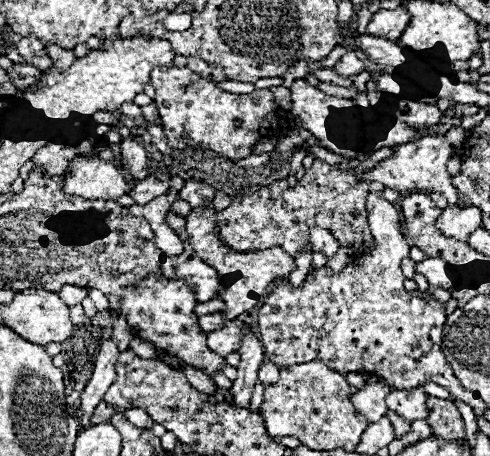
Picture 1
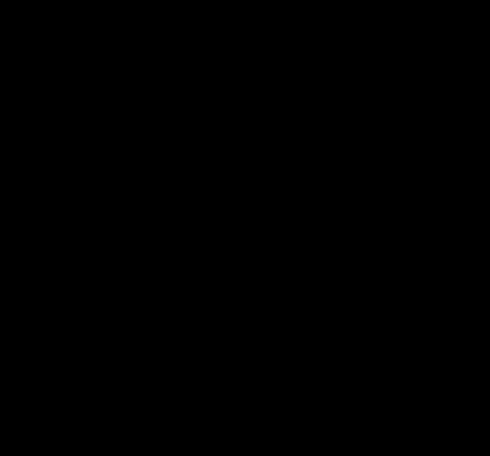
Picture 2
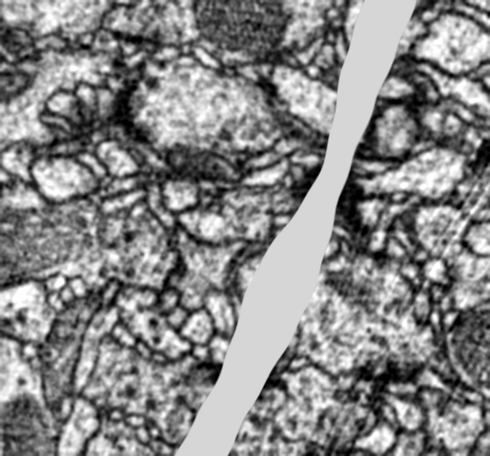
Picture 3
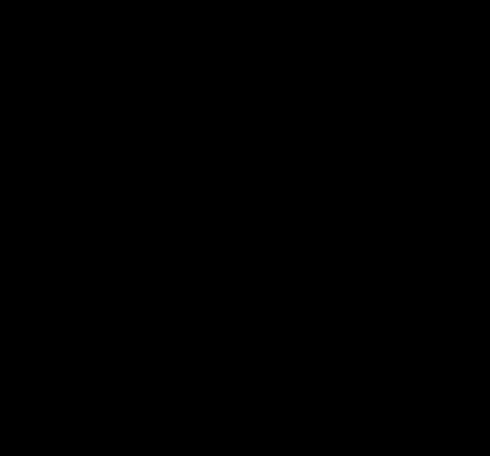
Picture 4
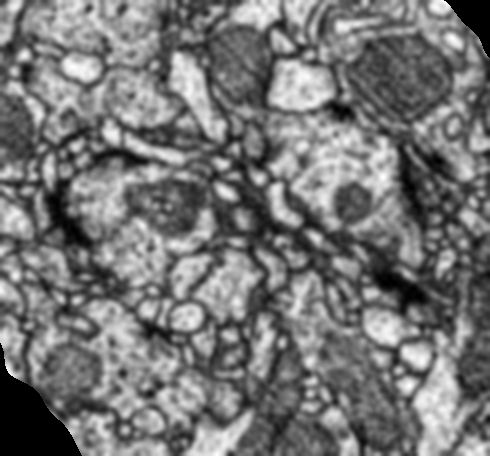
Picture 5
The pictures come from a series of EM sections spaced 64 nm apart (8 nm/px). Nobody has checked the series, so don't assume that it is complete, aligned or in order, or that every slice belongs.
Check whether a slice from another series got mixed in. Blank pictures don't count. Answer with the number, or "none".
none

